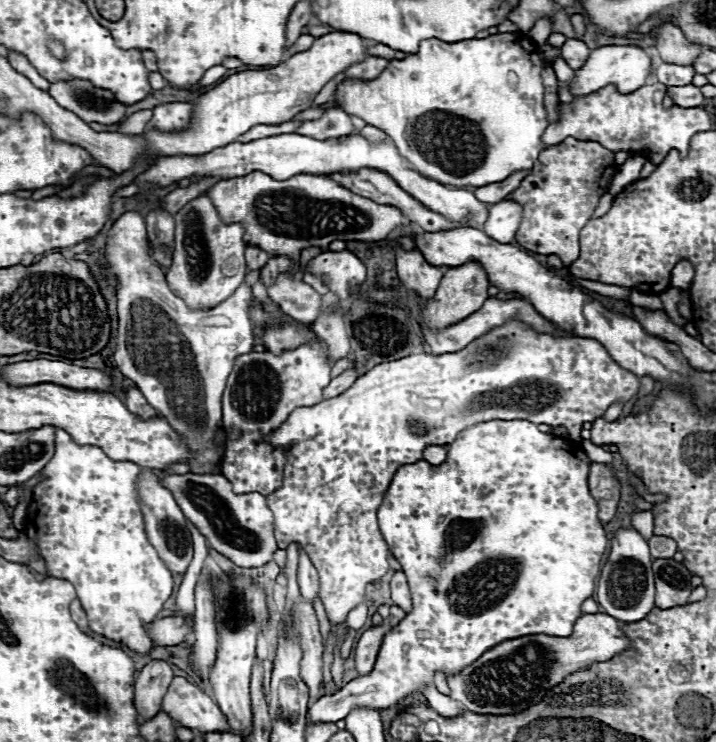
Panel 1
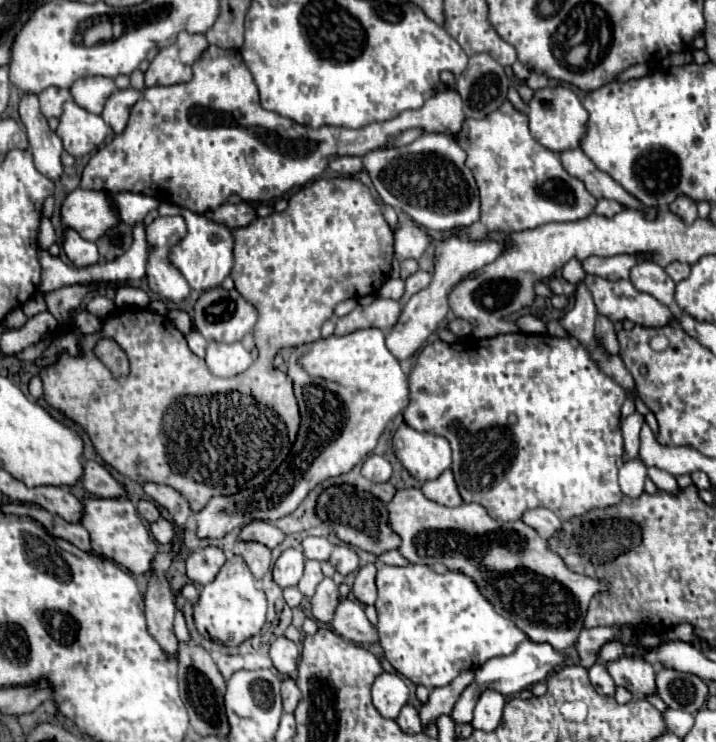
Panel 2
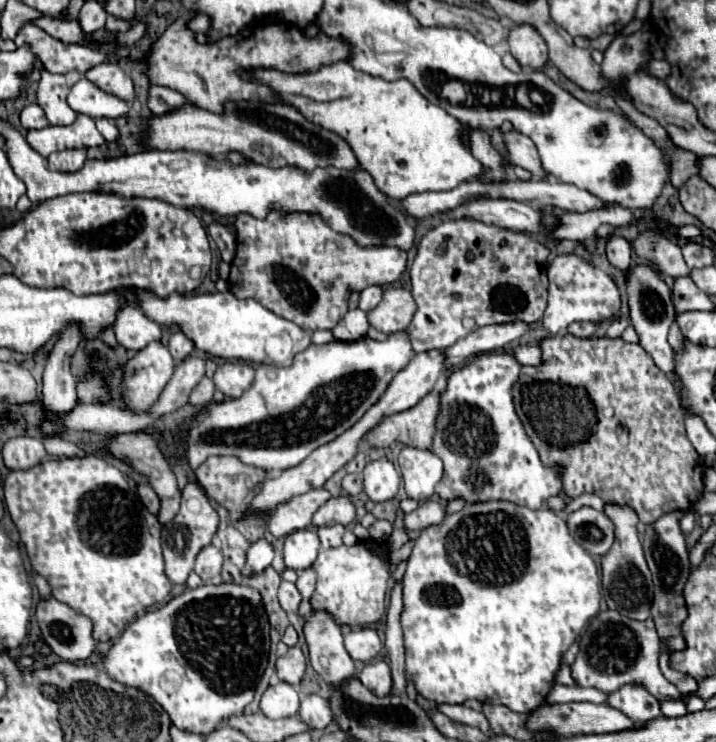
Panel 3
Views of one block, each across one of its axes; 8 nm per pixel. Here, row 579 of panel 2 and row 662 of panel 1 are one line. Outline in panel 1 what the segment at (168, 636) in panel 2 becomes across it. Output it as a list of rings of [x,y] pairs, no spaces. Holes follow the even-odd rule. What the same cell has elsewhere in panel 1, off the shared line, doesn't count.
[[[152,660],[150,664],[146,664],[142,668],[142,672],[136,678],[134,684],[134,708],[138,712],[138,724],[144,724],[146,720],[154,718],[160,712],[160,702],[162,702],[162,694],[166,694],[168,686],[170,686],[170,678],[174,678],[170,664],[164,660]]]

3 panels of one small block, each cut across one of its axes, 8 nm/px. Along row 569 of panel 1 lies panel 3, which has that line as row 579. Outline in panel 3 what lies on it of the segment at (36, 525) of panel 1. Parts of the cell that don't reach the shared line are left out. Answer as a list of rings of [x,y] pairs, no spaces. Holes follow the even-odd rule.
[[[103,457],[46,460],[30,470],[10,472],[4,480],[4,504],[18,528],[32,568],[48,580],[56,600],[66,602],[72,610],[92,620],[96,642],[114,640],[128,622],[164,602],[170,594],[172,584],[164,576],[160,548],[162,524],[140,502],[136,482]]]

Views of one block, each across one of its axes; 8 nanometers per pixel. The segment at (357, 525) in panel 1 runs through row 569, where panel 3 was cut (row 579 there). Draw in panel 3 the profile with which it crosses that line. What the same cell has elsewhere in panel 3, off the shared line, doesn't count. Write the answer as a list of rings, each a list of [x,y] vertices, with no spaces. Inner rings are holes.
[[[358,540],[352,546],[338,546],[320,550],[312,568],[316,572],[316,590],[310,598],[312,614],[328,612],[334,622],[340,626],[348,624],[352,628],[364,628],[376,624],[386,612],[386,588],[388,588],[388,570],[390,558],[386,542],[366,542]]]

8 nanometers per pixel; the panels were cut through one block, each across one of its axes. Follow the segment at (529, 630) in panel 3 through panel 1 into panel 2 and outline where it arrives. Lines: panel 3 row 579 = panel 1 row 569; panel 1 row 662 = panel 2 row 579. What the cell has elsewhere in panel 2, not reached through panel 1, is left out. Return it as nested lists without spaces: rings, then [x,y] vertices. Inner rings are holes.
[[[382,564],[378,566],[376,572],[376,586],[382,604],[378,612],[378,626],[376,626],[380,636],[380,646],[388,662],[414,684],[422,684],[426,688],[446,686],[460,672],[476,670],[494,656],[506,656],[514,652],[514,648],[522,640],[526,640],[526,634],[518,632],[512,620],[498,616],[492,604],[478,592],[478,586],[468,576],[462,576],[462,572],[436,574],[430,566],[422,566],[422,564],[412,564],[406,568]]]

